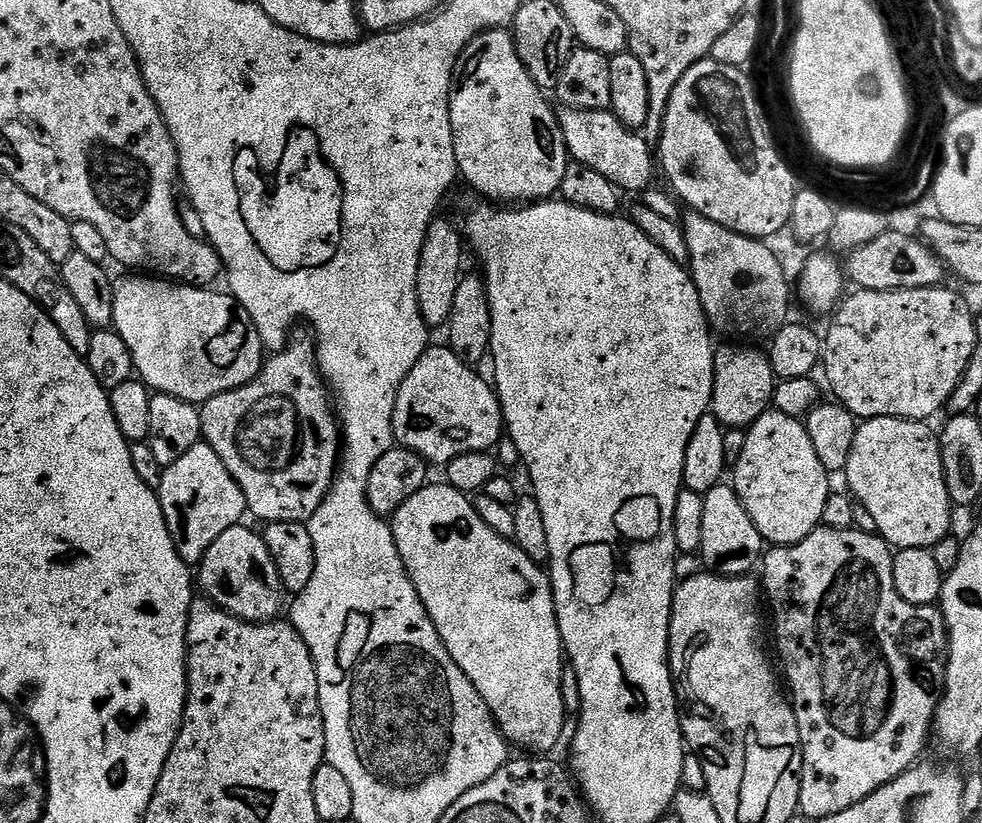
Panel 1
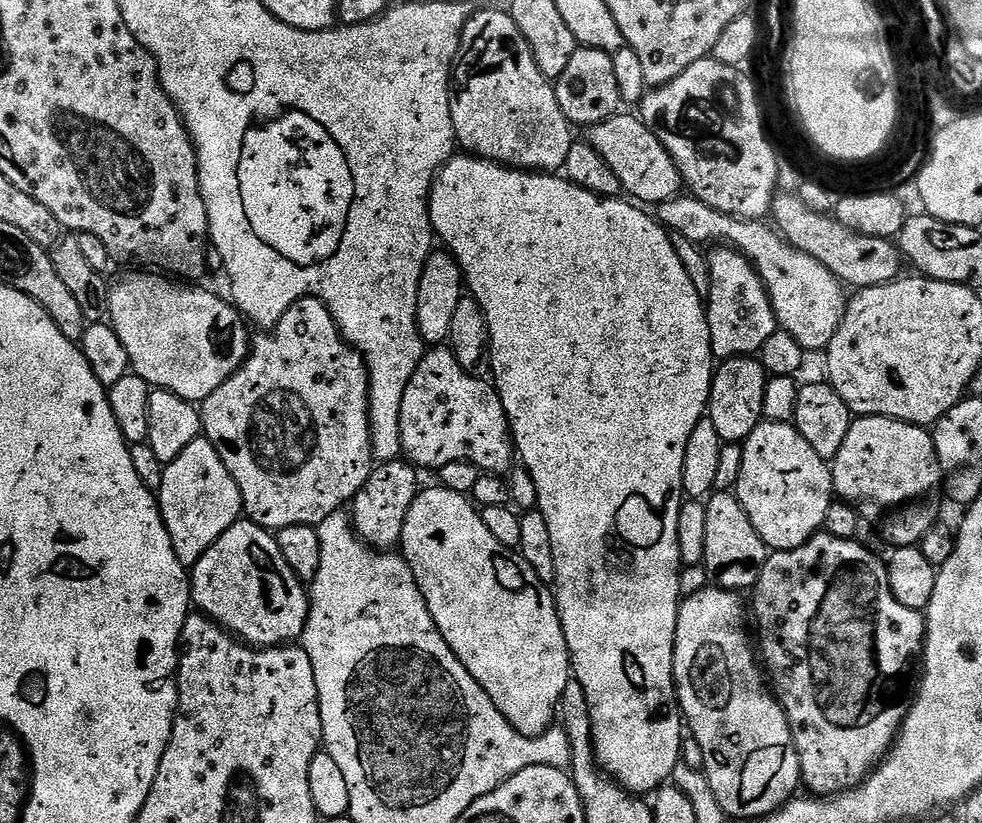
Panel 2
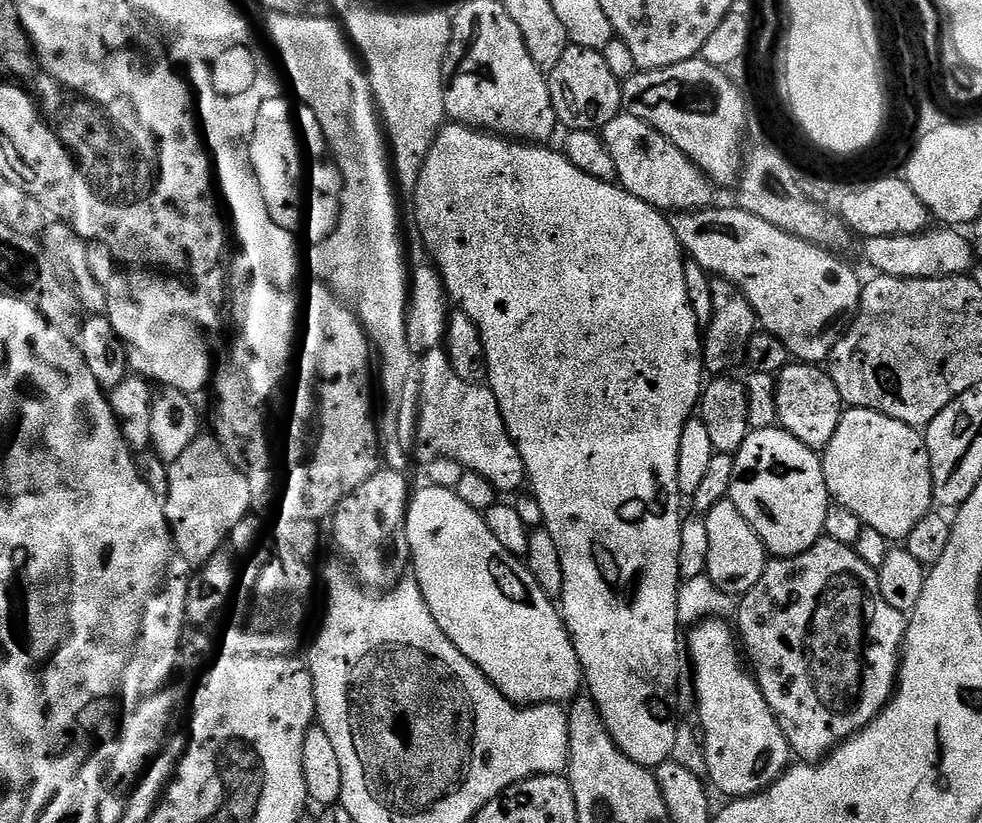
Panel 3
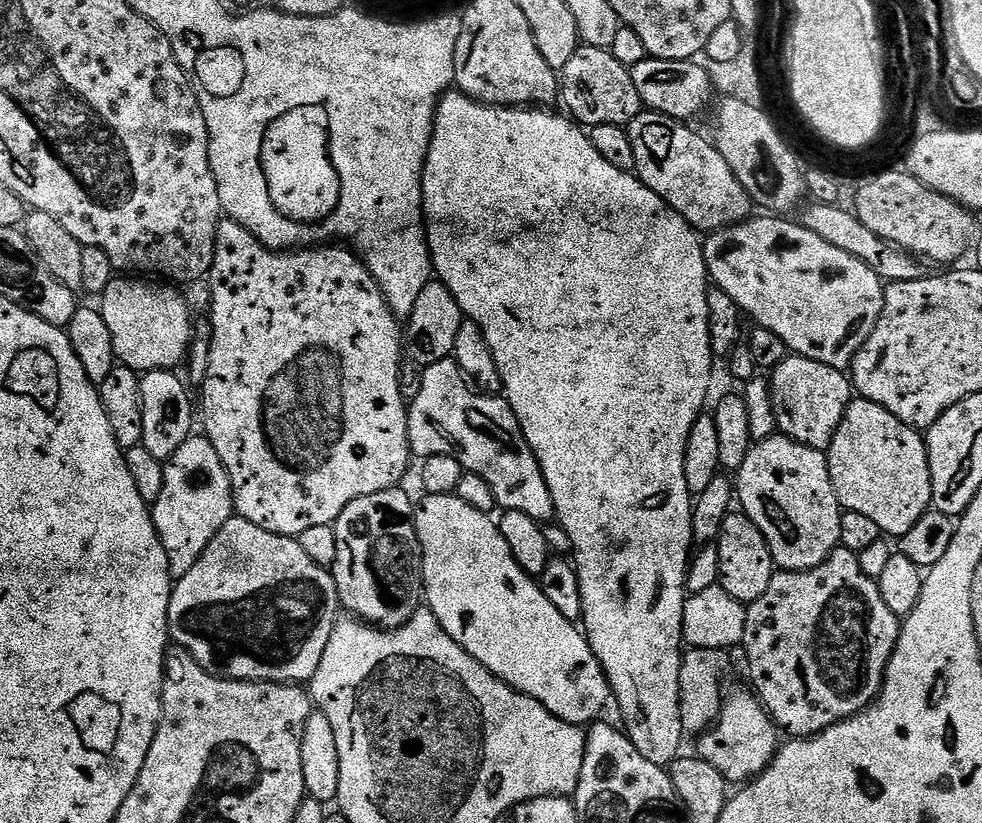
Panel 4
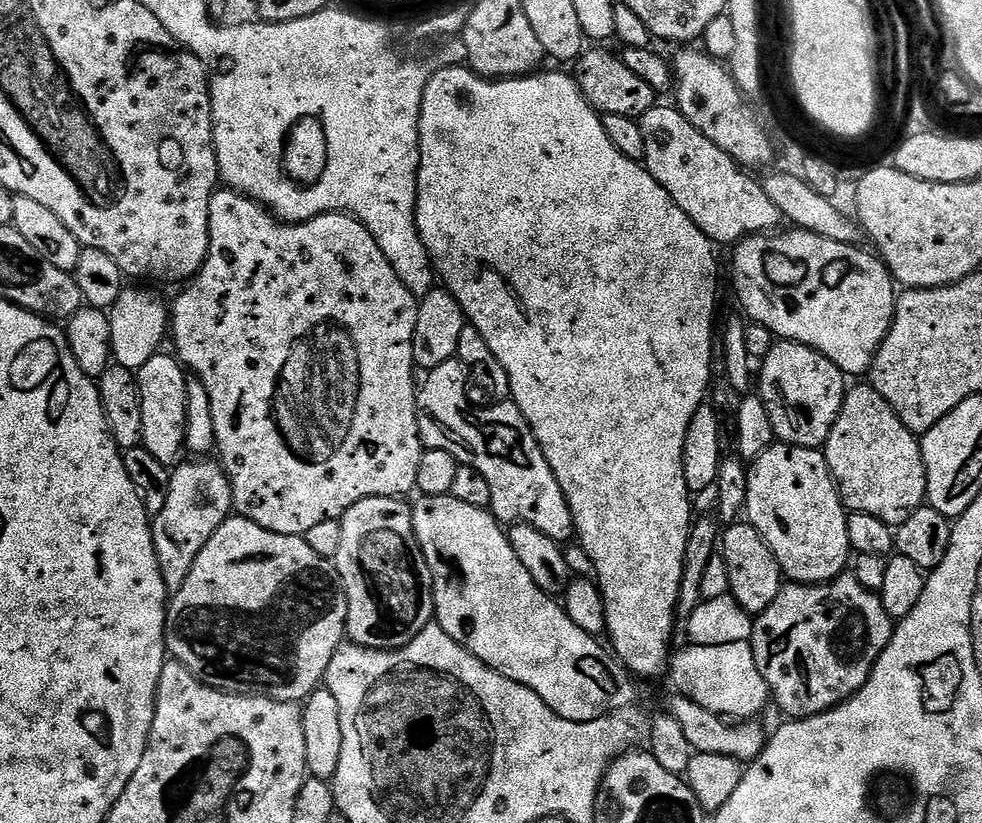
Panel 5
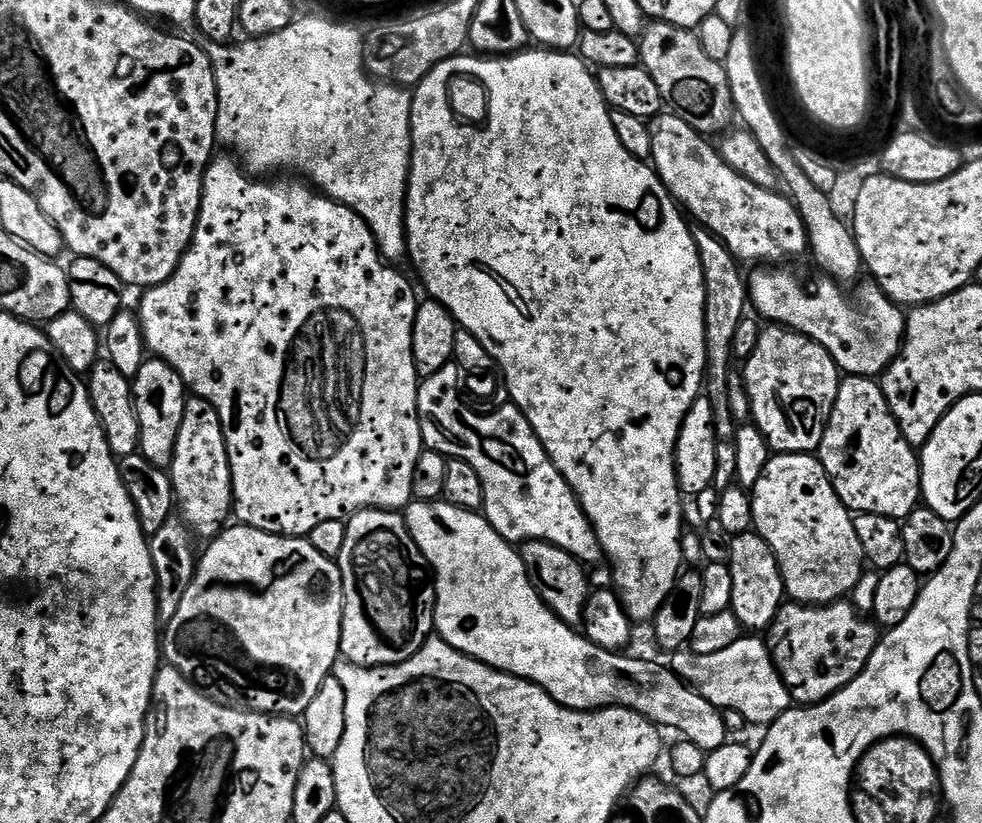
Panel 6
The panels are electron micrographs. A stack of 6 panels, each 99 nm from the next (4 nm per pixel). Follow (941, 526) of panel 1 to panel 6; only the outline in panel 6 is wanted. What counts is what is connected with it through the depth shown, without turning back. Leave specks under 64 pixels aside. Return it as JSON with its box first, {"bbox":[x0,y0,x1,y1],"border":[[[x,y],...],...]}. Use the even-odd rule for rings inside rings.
{"bbox":[818,375,921,522],"border":[[[850,375],[841,379],[818,459],[838,498],[853,513],[882,514],[903,522],[921,503],[920,457],[906,442],[875,379]]]}

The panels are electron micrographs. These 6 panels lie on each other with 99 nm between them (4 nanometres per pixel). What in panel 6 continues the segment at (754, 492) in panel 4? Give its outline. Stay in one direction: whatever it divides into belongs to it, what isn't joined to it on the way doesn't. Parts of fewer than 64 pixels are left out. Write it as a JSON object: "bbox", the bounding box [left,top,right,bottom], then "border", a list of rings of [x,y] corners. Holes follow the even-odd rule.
{"bbox":[751,452,866,604],"border":[[[785,452],[771,457],[762,478],[751,488],[752,522],[757,536],[768,543],[780,567],[784,591],[797,604],[835,604],[843,601],[866,571],[862,542],[854,531],[853,513],[838,498],[826,470],[815,455]]]}

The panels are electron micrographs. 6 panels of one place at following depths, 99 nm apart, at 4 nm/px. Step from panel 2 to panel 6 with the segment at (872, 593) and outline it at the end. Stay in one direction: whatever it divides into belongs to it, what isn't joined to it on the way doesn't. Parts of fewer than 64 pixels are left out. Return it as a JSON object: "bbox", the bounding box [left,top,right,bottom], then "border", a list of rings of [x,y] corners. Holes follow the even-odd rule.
{"bbox":[766,602,881,706],"border":[[[785,602],[780,605],[776,621],[766,630],[768,652],[793,701],[800,706],[821,704],[854,682],[881,639],[877,625],[848,602],[815,606]]]}

